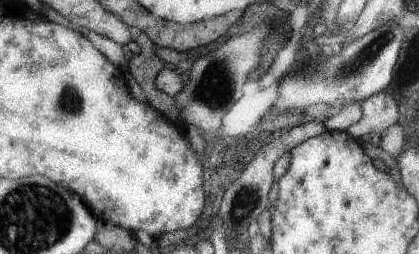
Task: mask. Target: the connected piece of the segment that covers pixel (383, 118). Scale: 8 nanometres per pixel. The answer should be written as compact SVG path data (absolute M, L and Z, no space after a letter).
M381 91L362 102L363 117L348 129L353 137L362 137L375 133L383 137L383 131L389 129L399 119L398 106L395 99Z

